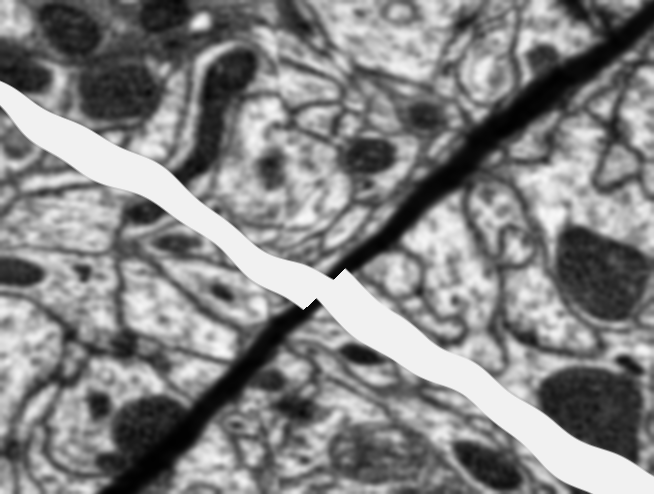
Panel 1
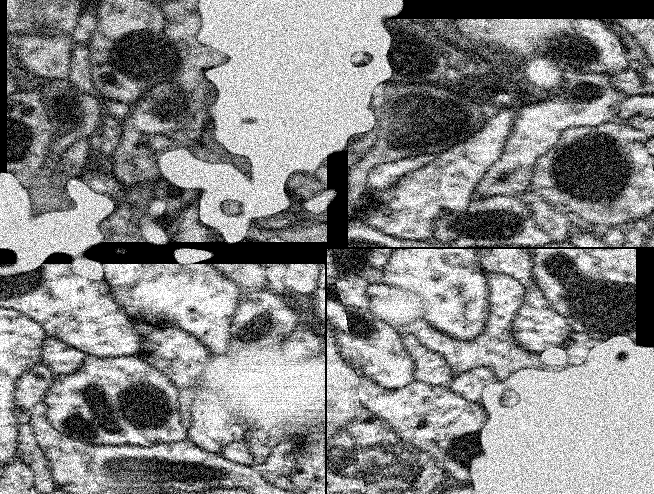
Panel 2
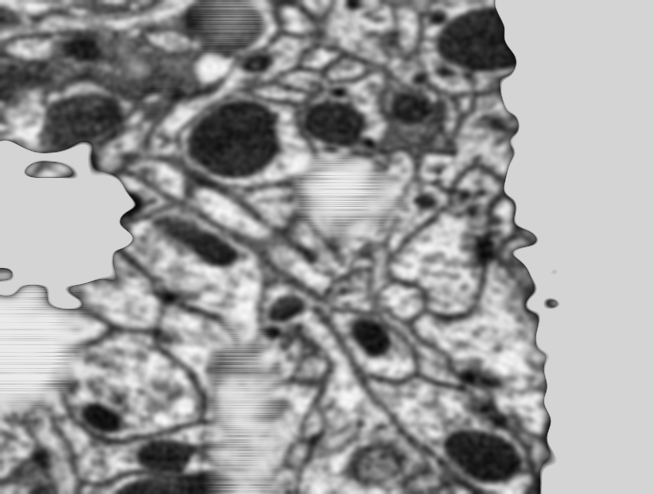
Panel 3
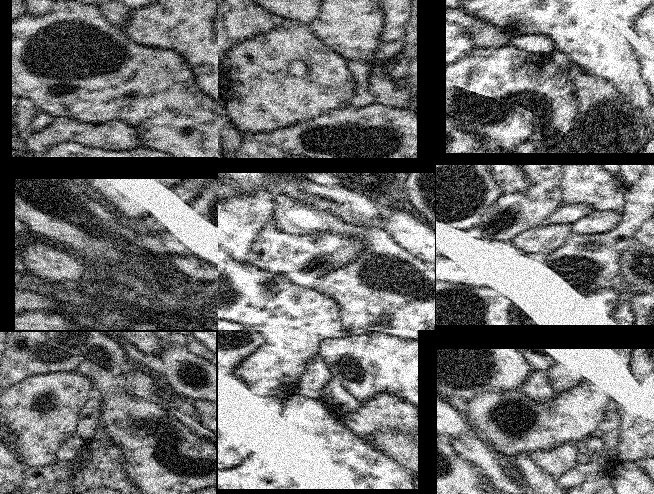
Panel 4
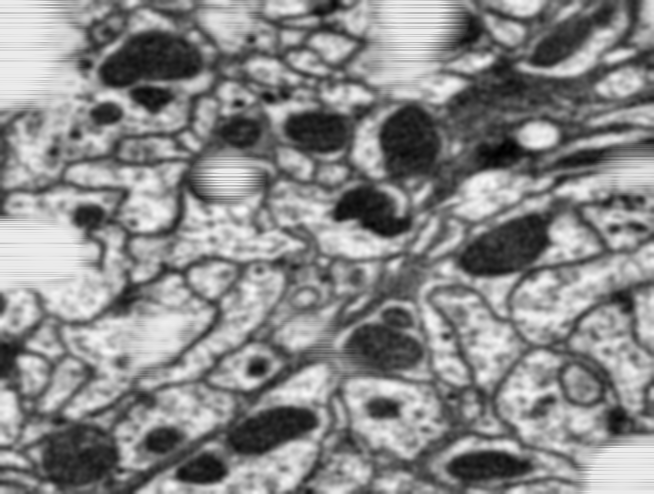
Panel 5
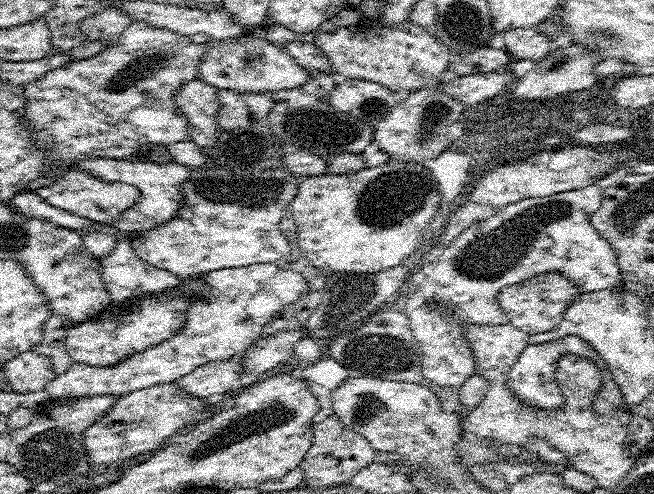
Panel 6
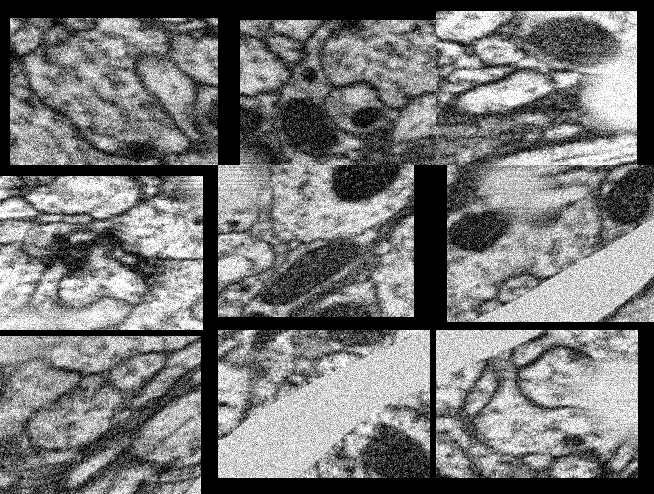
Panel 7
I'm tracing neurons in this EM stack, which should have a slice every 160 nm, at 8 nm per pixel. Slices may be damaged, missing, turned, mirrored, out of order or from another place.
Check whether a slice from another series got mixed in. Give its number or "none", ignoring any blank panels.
none

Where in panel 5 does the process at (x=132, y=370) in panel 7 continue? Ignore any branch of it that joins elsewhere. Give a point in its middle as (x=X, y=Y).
(x=246, y=370)

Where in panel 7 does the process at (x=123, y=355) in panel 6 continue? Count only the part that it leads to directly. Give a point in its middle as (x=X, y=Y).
(x=108, y=311)

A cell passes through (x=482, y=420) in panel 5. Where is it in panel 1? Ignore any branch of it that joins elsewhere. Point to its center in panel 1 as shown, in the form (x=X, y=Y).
(x=195, y=378)

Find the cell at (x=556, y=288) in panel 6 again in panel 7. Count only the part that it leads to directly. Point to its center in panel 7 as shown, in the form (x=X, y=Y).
(x=521, y=287)

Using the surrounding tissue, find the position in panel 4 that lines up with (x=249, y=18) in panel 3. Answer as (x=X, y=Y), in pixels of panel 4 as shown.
(x=476, y=188)

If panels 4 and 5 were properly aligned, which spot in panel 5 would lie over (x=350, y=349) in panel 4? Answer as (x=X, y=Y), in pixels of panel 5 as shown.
(x=82, y=198)

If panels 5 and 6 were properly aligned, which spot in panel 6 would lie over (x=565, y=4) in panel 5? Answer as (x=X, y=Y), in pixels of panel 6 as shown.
(x=583, y=5)

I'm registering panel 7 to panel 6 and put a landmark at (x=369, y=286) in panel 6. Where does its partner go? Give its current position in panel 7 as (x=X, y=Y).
(x=330, y=253)

